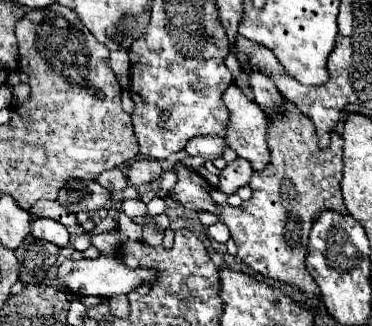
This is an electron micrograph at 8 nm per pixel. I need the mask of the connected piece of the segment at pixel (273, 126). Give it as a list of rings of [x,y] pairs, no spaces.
[[[286,102],[286,112],[282,118],[270,118],[268,148],[272,162],[262,172],[252,174],[252,198],[240,208],[228,206],[226,194],[222,194],[218,188],[212,188],[204,178],[200,178],[200,174],[196,174],[192,168],[186,168],[184,164],[174,166],[178,174],[174,196],[188,210],[218,212],[220,220],[230,228],[238,248],[238,258],[254,272],[290,284],[308,298],[316,298],[320,296],[320,290],[304,266],[304,256],[312,222],[320,210],[348,214],[340,192],[342,138],[332,132],[330,148],[320,150],[312,122],[300,114],[296,106]]]

